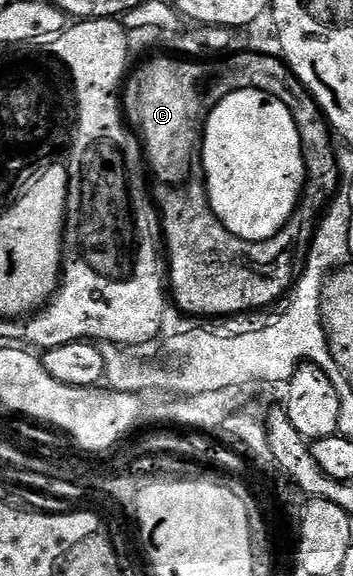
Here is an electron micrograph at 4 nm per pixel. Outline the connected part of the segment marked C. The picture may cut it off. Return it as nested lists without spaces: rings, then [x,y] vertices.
[[[160,56],[144,62],[131,71],[122,90],[122,110],[130,123],[131,129],[138,135],[144,151],[144,161],[151,177],[157,178],[160,184],[175,188],[189,181],[188,169],[192,166],[192,158],[197,157],[198,141],[202,132],[202,123],[206,117],[206,82],[204,86],[204,66],[200,60],[183,56]]]

